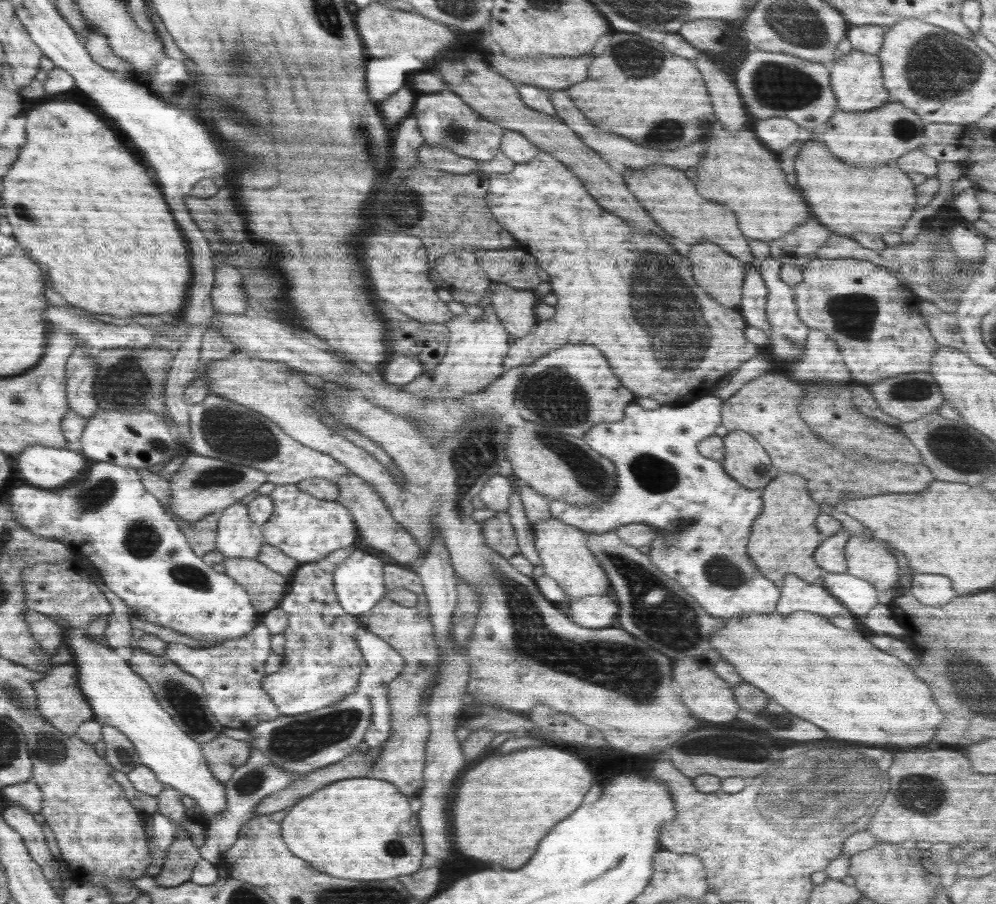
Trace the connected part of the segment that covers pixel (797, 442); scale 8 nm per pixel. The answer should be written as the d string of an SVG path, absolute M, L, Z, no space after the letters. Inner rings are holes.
M783 369L771 371L747 382L736 394L723 402L721 406L721 425L729 432L742 430L751 434L766 451L772 464L780 473L798 473L806 481L809 495L814 502L831 504L832 507L840 507L843 502L853 496L876 496L890 493L917 493L927 489L927 486L935 480L931 470L920 463L905 463L900 461L881 461L876 457L855 455L839 449L824 439L817 437L813 430L800 416L799 405L802 402L802 393L806 385L789 377Z

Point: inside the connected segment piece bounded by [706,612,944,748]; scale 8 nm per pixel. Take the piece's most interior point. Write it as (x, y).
(836, 679)

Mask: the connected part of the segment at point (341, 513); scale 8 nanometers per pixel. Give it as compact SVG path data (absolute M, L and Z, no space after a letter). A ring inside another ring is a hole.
M275 485L270 496L274 508L268 522L260 526L263 544L276 547L300 564L322 560L331 552L354 544L357 526L351 512L337 501L314 498L298 490L297 485Z

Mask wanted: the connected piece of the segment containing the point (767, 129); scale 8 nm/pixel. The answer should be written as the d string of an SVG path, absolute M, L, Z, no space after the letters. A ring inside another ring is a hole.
M772 117L756 122L754 131L760 142L764 142L770 150L784 150L796 142L798 134L802 134L802 128L793 120L784 117Z

